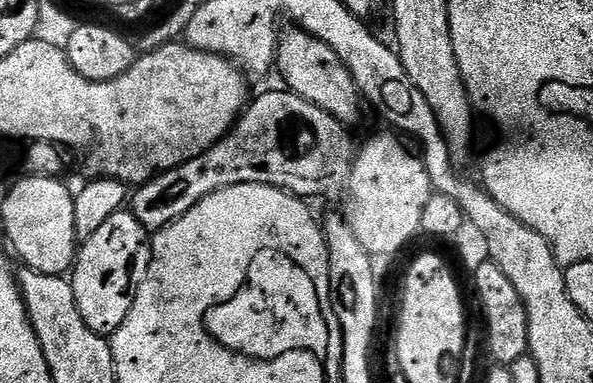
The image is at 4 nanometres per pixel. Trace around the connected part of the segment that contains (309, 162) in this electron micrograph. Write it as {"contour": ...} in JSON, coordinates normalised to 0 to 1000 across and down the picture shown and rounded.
{"contour":[[[484,230],[472,232],[440,248],[432,266],[428,258],[403,300],[403,313],[390,332],[390,342],[344,402],[298,439],[273,446],[219,509],[218,546],[231,564],[231,574],[238,574],[248,603],[260,606],[287,590],[361,496],[378,496],[400,480],[465,486],[469,496],[482,496],[484,504],[513,522],[545,517],[563,496],[577,499],[583,488],[585,465],[592,454],[592,426],[602,399],[600,384],[592,384],[592,360],[585,352],[587,332],[535,272],[523,269]]]}

